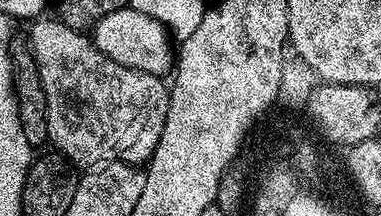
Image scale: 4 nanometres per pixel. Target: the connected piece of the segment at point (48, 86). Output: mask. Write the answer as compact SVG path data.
M47 17L30 23L29 41L37 60L41 88L45 88L45 116L50 145L55 145L60 150L56 151L76 167L94 168L105 162L146 163L157 148L157 140L167 119L168 83L157 75L115 63L92 45L86 33L65 25L58 17Z

